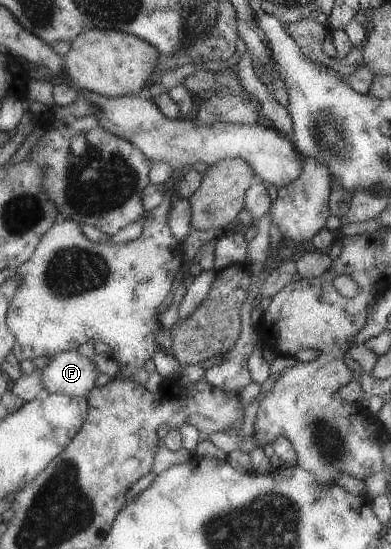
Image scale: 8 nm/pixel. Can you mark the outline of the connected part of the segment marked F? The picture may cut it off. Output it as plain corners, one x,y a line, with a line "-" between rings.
79,350
64,351
51,357
47,367
41,369
45,383
53,394
69,394
70,396
89,397
97,387
97,379
101,377
97,363

